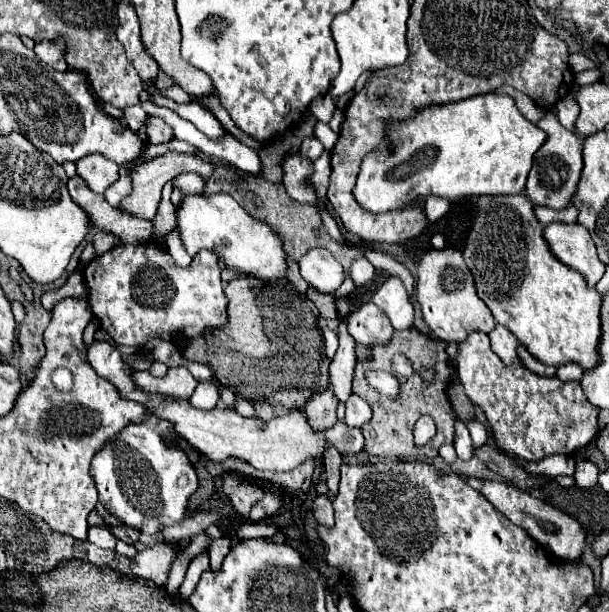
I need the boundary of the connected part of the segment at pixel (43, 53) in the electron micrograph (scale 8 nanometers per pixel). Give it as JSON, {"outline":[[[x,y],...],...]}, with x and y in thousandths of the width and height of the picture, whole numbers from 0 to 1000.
{"outline":[[[59,70],[56,77],[56,87],[62,90],[66,100],[76,100],[76,106],[95,113],[95,116],[105,116],[105,90],[102,90],[102,70]]]}

